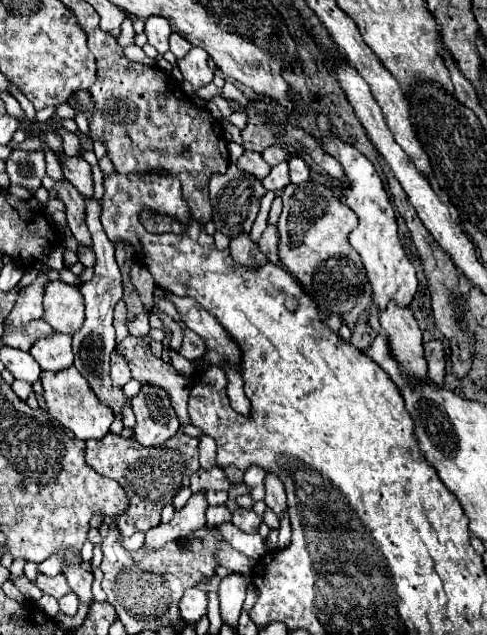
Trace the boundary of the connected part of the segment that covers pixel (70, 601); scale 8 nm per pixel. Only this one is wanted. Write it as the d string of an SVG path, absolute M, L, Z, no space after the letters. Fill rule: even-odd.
M69 593L69 595L65 595L65 597L59 599L59 605L61 605L61 611L63 611L65 615L71 615L71 617L73 617L73 615L77 613L79 599L77 599L75 593Z

